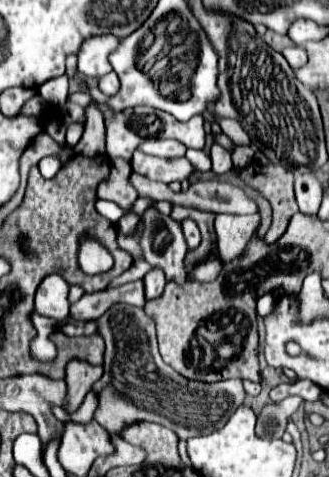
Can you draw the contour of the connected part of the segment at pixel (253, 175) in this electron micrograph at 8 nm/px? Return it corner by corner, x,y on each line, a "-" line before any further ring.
251,161
247,167
239,169
241,179
257,189
273,207
273,223
265,235
267,243
275,243
289,223
289,219
299,211
293,191
293,173
273,165
261,165

